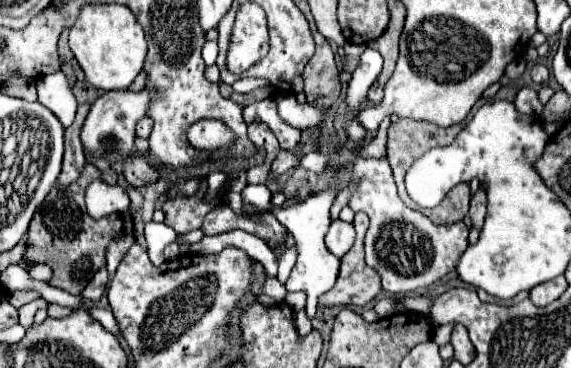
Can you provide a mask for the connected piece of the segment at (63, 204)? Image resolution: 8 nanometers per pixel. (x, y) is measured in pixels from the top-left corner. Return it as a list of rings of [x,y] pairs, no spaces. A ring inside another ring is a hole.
[[[88,163],[82,171],[82,177],[76,181],[76,185],[70,185],[66,189],[54,187],[48,193],[42,209],[34,213],[34,221],[30,223],[30,231],[28,231],[28,251],[24,253],[24,257],[34,257],[34,261],[38,263],[50,265],[54,271],[50,283],[72,295],[80,295],[82,289],[94,277],[94,273],[106,267],[106,249],[110,241],[122,233],[122,219],[120,219],[120,227],[116,227],[116,223],[110,217],[96,221],[86,213],[84,193],[86,187],[96,179],[116,185],[118,173],[114,169],[100,171],[98,167]]]

